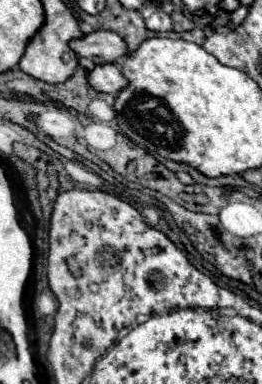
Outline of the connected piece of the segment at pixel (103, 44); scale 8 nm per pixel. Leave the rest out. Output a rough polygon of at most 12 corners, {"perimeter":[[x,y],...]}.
{"perimeter":[[95,31],[69,45],[97,65],[129,55],[113,31]]}

